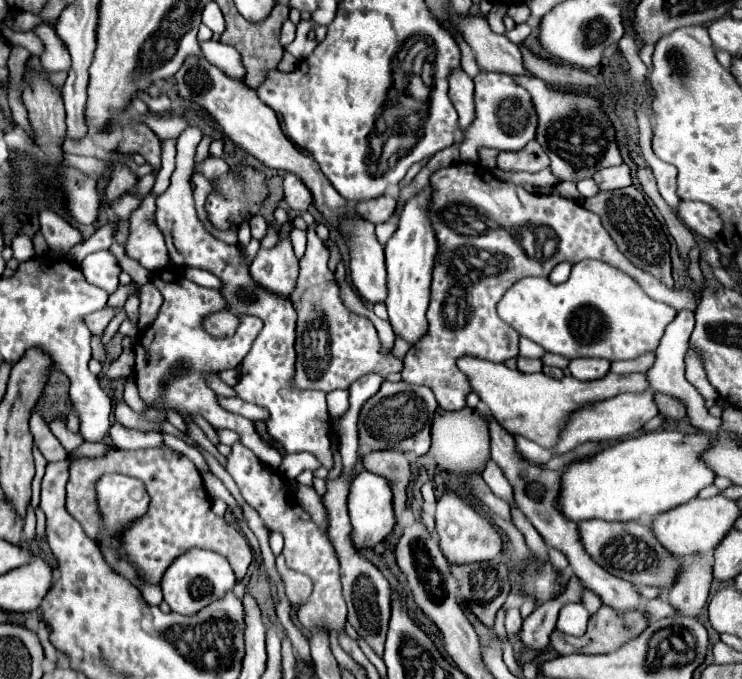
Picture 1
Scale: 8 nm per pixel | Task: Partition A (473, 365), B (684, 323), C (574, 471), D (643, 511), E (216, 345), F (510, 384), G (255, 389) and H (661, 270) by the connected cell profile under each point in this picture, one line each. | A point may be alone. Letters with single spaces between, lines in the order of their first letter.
A F
B
C D
E
G
H

